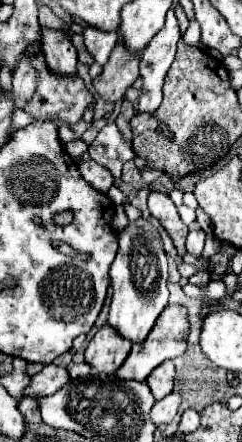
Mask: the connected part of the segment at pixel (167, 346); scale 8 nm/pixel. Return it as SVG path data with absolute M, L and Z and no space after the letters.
M171 304L167 306L161 316L157 318L153 330L149 332L147 340L143 344L135 344L123 366L117 370L117 376L121 380L145 380L161 362L169 358L177 358L185 352L187 348L187 338L189 338L189 318L187 318L187 308L181 304Z

